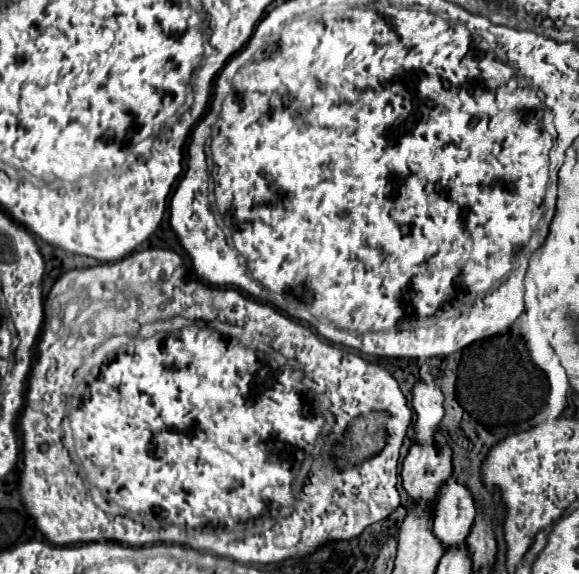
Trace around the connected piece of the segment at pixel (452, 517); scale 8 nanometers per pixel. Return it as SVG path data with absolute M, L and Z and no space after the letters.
M450 477L438 493L432 527L432 533L436 539L440 539L444 551L466 543L474 517L476 509L470 491L464 485L458 485L454 477Z

